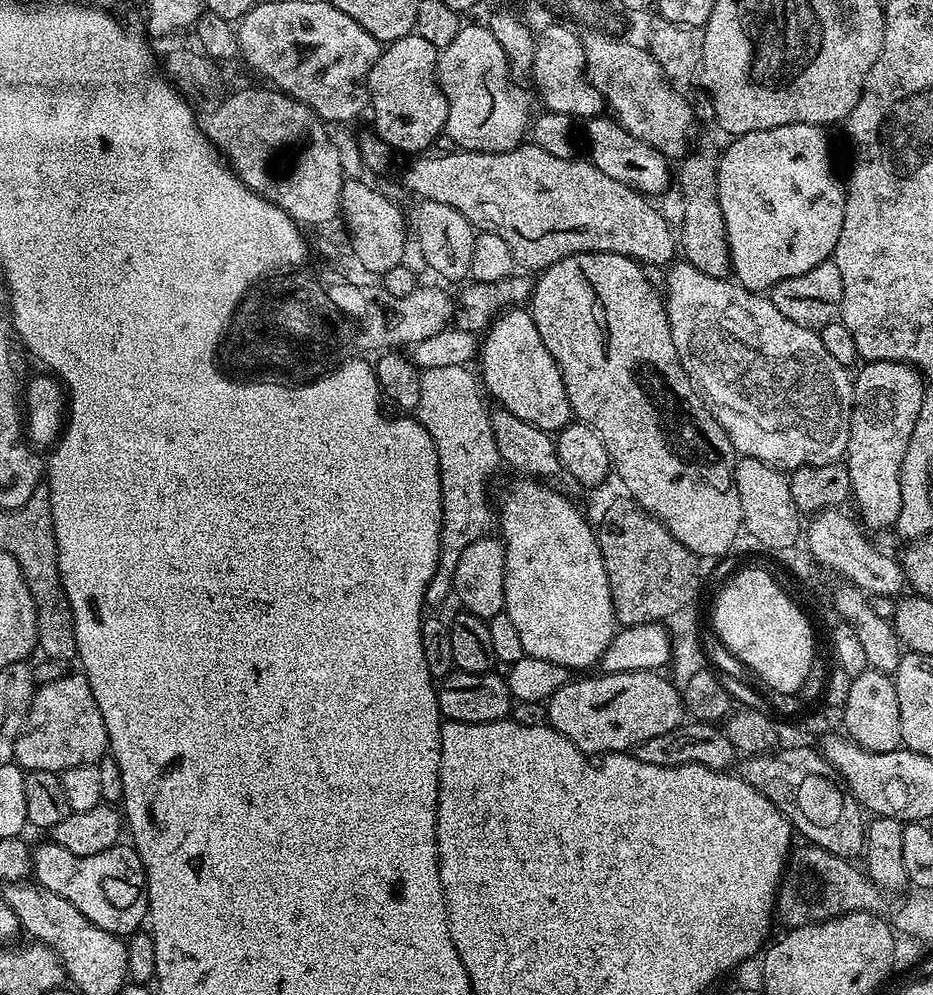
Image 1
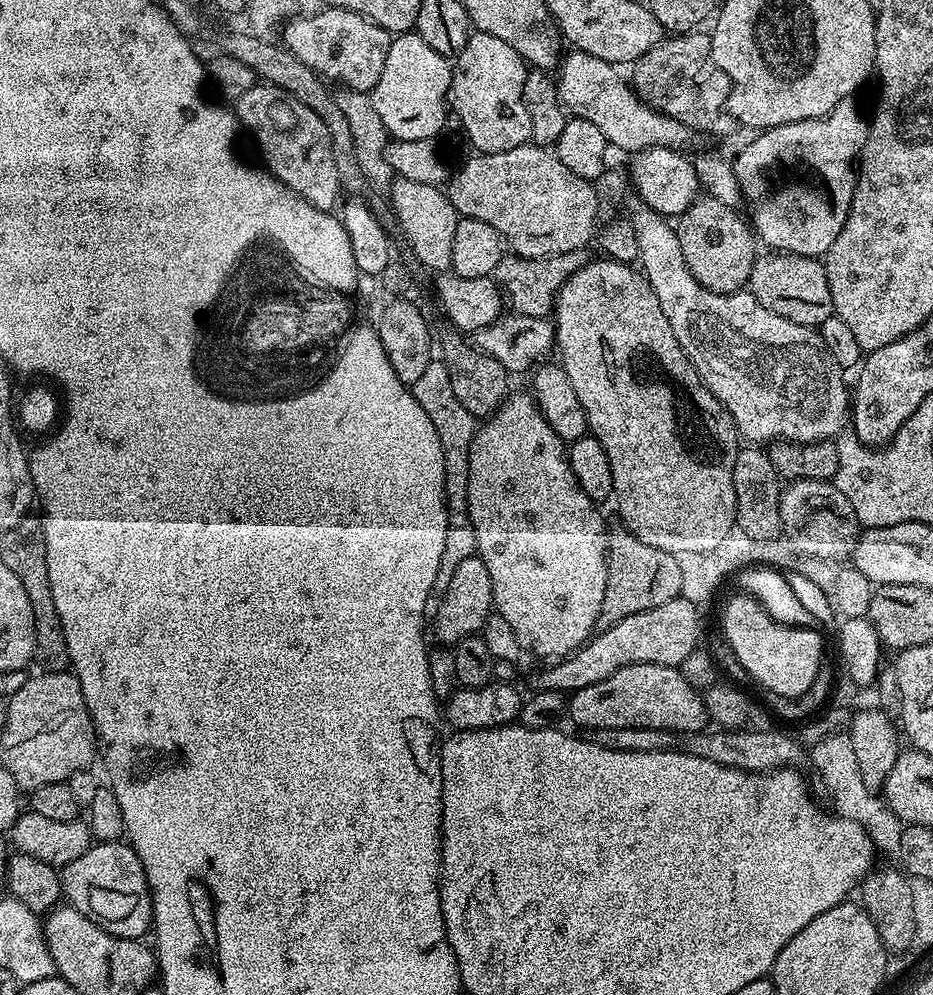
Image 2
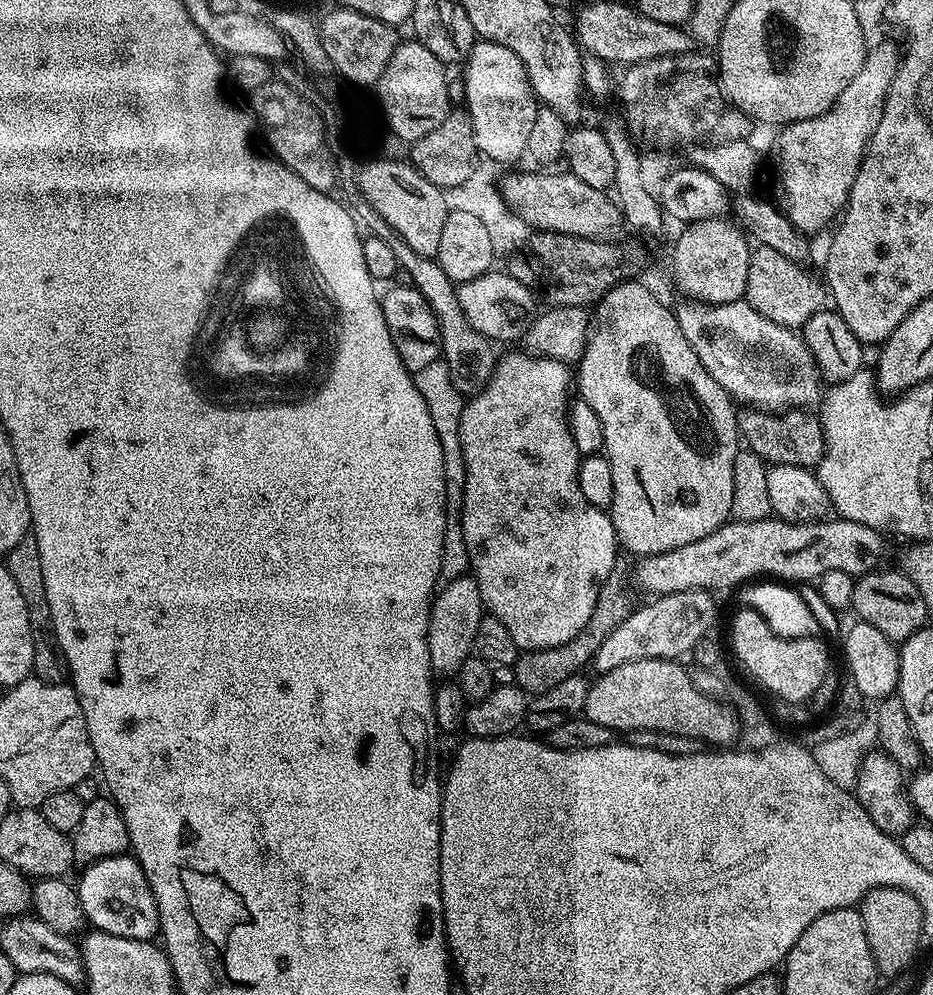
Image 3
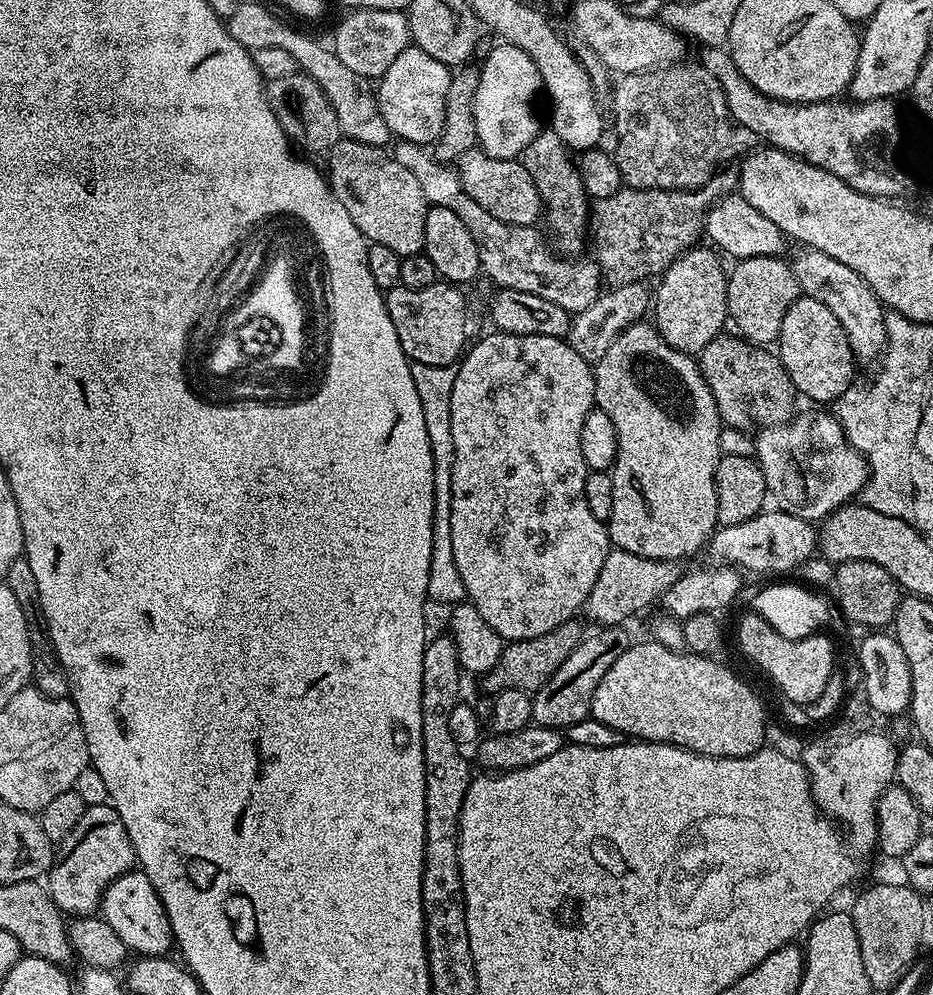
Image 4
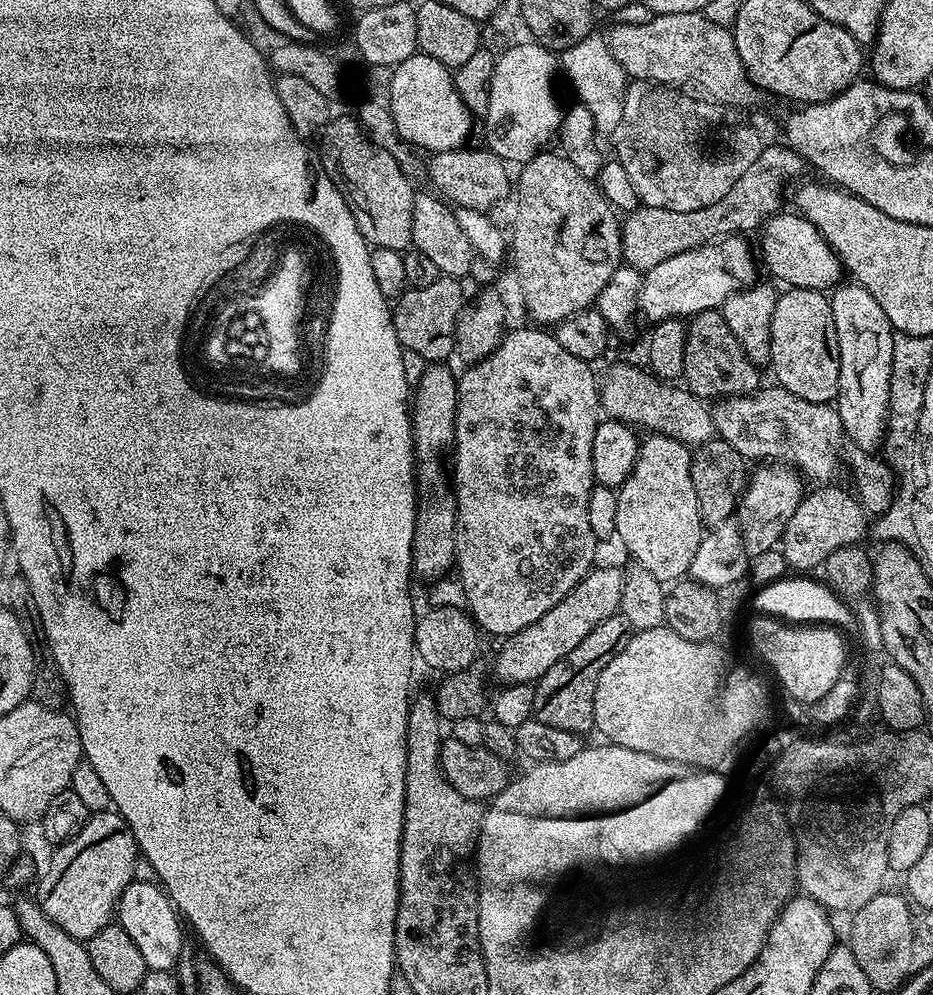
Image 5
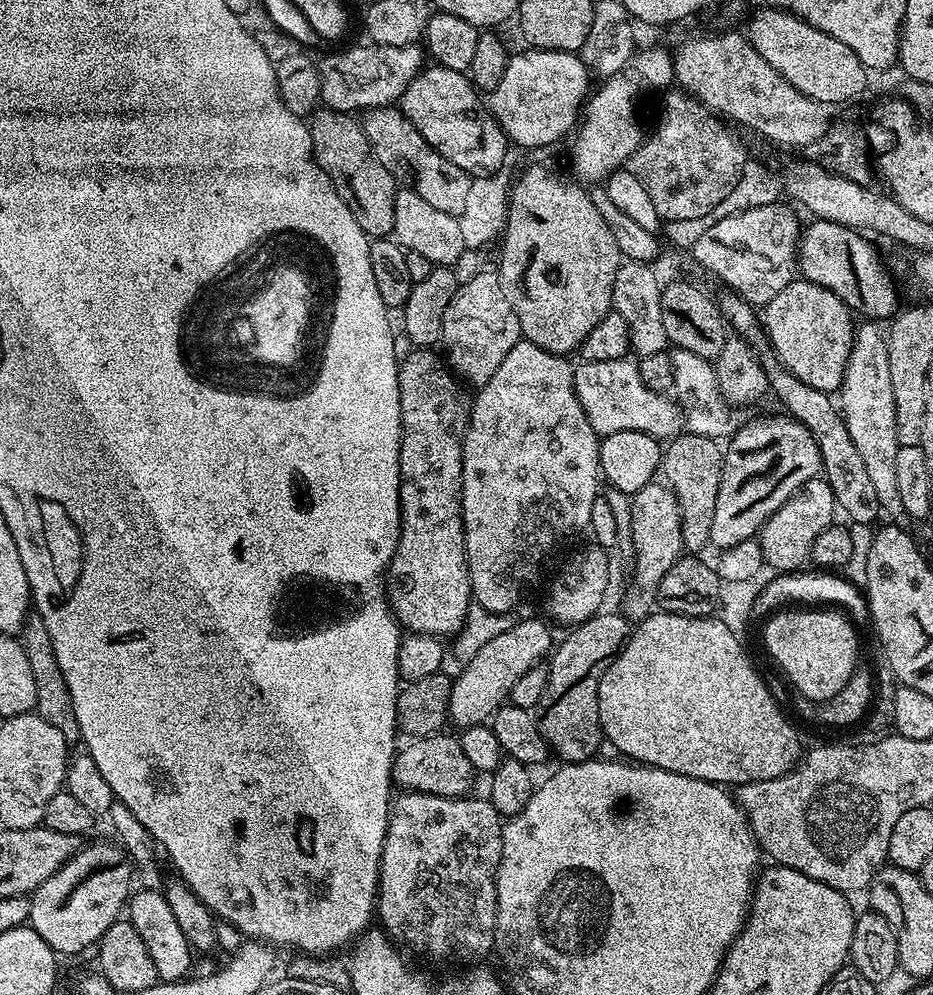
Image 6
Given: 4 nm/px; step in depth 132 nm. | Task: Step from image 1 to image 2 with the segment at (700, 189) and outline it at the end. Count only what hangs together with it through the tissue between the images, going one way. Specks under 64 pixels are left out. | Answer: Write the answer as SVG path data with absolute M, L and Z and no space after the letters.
M704 194L697 198L674 224L676 237L682 246L682 258L686 258L686 266L690 270L690 274L694 274L697 282L706 286L706 290L710 290L714 294L730 294L741 291L747 285L750 270L758 255L757 237L754 235L749 221L745 217L743 220L739 216L740 214L737 209L718 202L718 198Z

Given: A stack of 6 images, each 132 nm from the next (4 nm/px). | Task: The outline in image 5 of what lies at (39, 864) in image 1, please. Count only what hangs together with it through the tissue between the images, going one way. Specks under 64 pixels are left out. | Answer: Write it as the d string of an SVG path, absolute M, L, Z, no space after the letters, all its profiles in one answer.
M133 879L132 884L126 886L120 899L118 922L122 930L130 934L134 946L138 946L148 969L153 968L159 972L172 972L175 969L175 964L180 960L180 951L184 948L185 929L182 927L182 917L176 911L175 904L168 899L167 892L159 883Z

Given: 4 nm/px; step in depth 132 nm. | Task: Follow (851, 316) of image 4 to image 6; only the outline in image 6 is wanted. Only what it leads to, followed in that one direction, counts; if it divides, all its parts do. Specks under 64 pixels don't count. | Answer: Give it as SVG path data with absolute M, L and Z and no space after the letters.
M864 322L861 328L859 325L853 331L850 358L846 362L844 380L838 393L838 411L846 422L850 442L854 442L862 463L866 465L870 482L878 493L883 515L888 516L887 519L892 522L903 521L906 513L899 498L895 474L895 459L901 443L896 433L896 407L894 390L890 386L888 342L879 323Z

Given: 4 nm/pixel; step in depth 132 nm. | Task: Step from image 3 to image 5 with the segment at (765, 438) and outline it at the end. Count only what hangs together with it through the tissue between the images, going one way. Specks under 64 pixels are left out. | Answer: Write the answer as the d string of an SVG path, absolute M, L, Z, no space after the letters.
M708 308L704 312L697 312L687 321L686 327L683 379L692 395L701 398L745 396L761 387L761 369L752 363L752 359L742 350L738 338L734 338L730 326L726 326L723 311Z

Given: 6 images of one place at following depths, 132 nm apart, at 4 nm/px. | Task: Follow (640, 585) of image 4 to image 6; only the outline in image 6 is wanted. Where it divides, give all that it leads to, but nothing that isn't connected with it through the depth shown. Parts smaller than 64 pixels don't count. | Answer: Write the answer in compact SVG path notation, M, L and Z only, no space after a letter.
M517 619L512 628L487 642L478 654L474 654L474 658L467 660L461 667L464 669L461 670L460 677L457 675L452 681L448 707L449 721L453 725L456 723L457 729L488 724L496 711L504 707L511 697L514 682L518 682L518 678L526 674L526 670L537 667L553 651L553 625L547 619L544 620Z

